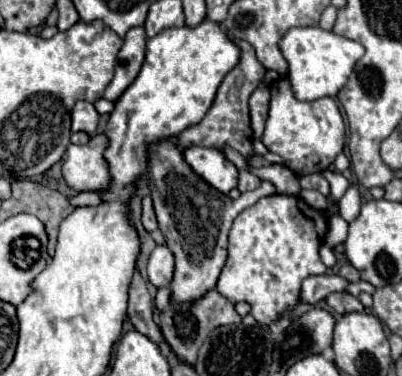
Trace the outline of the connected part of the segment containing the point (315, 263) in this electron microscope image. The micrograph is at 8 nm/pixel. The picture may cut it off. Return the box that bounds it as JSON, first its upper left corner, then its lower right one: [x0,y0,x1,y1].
[216,195,326,325]

